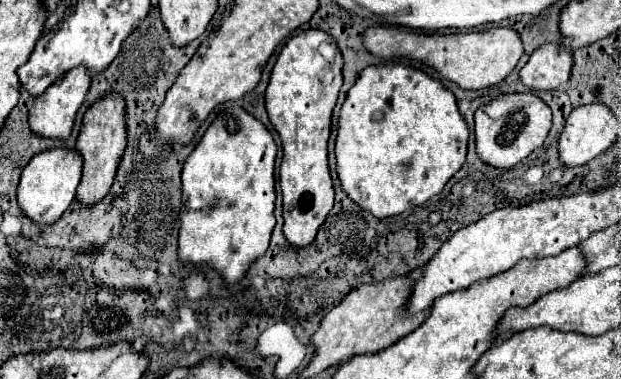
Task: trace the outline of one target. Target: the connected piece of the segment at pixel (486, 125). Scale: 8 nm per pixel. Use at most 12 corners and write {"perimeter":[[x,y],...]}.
{"perimeter":[[532,93],[500,95],[474,115],[478,157],[510,169],[552,127]]}

